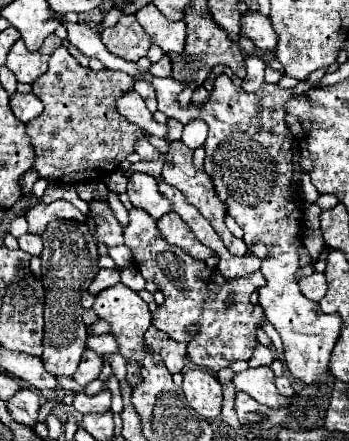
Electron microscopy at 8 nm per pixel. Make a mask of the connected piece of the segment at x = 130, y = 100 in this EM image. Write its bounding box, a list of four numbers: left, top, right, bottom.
[118,91,168,137]

